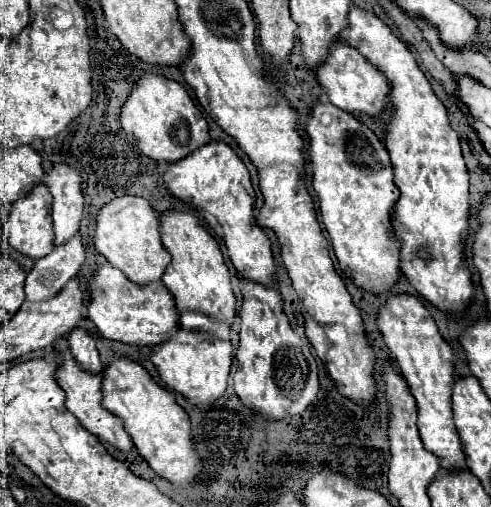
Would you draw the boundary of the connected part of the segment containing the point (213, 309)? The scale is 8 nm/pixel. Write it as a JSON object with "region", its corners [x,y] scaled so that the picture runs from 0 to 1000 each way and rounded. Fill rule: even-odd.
{"region":[[[344,416],[324,428],[328,436],[328,467],[336,491],[348,499],[352,515],[336,531],[332,562],[356,590],[365,613],[401,613],[418,617],[434,633],[475,637],[483,621],[483,590],[470,570],[466,531],[458,523],[454,499],[430,460],[405,440],[393,420]]]}

